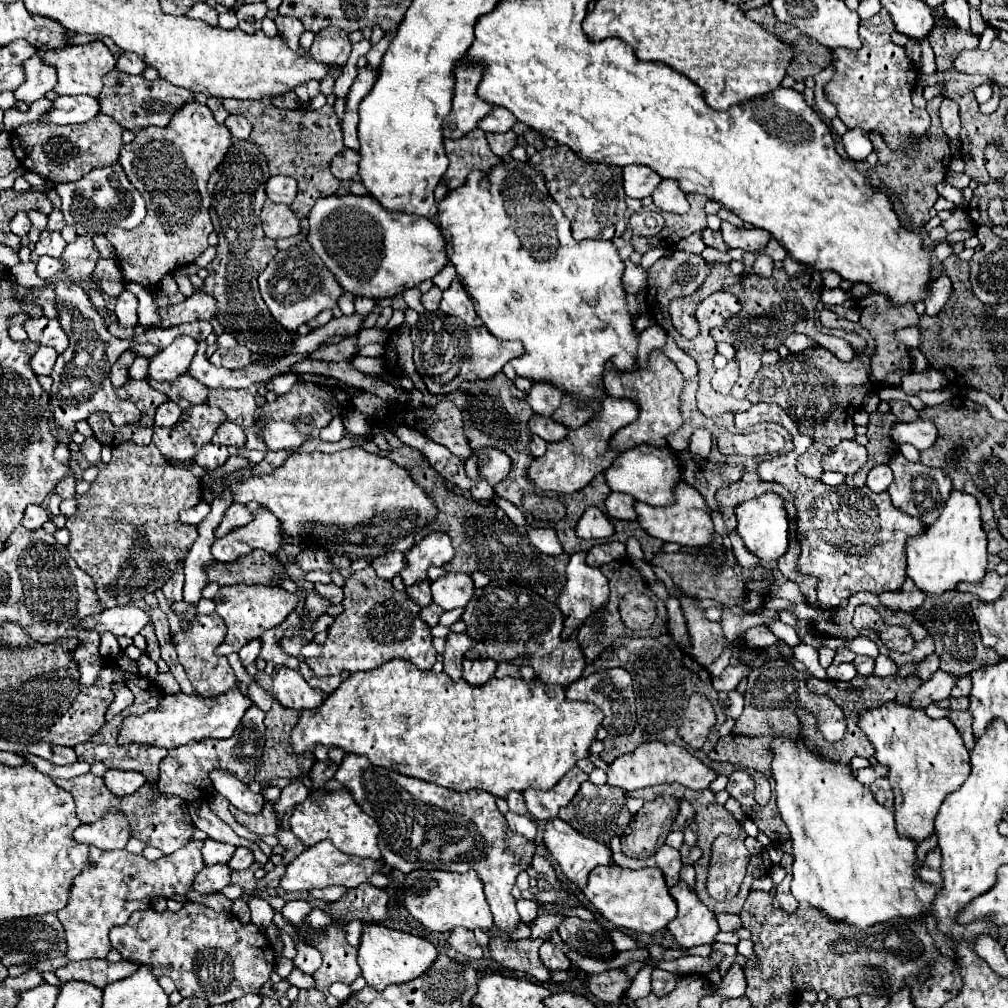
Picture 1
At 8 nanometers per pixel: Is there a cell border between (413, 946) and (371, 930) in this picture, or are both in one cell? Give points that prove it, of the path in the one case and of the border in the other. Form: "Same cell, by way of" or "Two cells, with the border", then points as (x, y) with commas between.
Same cell, by way of (406, 949)

